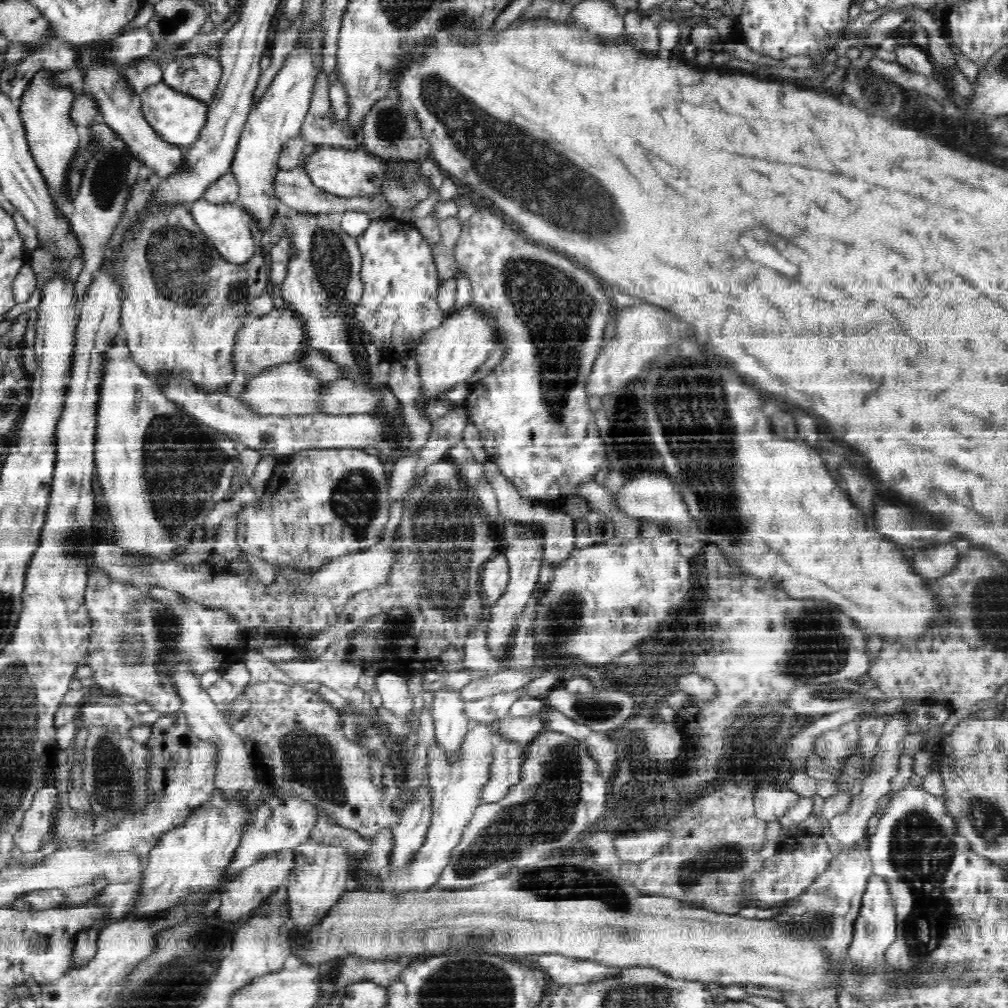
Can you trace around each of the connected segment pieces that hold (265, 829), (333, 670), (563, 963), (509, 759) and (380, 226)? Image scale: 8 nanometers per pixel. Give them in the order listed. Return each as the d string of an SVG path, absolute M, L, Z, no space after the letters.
M268 797L267 802L260 808L257 826L246 837L241 838L240 846L236 852L236 858L232 862L231 868L225 880L229 880L236 876L236 873L246 865L252 864L256 859L271 855L280 851L294 850L300 843L308 840L310 836L310 828L314 826L313 818L315 817L314 804L304 802L299 798L276 798Z
M330 644L318 660L279 660L276 668L292 683L310 684L318 680L322 685L338 693L347 702L364 707L364 692L356 687L356 678L362 673L358 665L339 664L347 644Z
M557 953L547 955L526 955L524 959L534 962L548 971L554 984L588 984L616 980L624 974L622 967L608 966L592 959L577 959Z
M509 740L496 741L492 747L488 778L481 784L476 800L480 803L496 802L506 796L508 789L519 779L524 747Z
M394 216L373 218L368 228L356 237L356 242L363 256L357 274L362 292L355 303L347 306L349 314L368 333L369 343L380 350L384 360L390 364L404 360L413 355L416 346L428 332L442 326L449 315L437 305L441 280L432 247L414 223Z

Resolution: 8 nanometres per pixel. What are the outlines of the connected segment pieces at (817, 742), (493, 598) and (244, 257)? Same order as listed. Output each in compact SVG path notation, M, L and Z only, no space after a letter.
M860 712L852 721L818 734L812 744L812 756L822 760L822 768L832 776L841 775L845 758L860 748L860 726L872 717L872 713Z
M499 549L485 564L482 574L482 589L487 596L487 605L492 607L502 596L509 584L510 566L504 551Z
M202 194L200 200L196 200L191 204L191 212L196 224L202 229L214 248L217 248L222 258L228 260L228 262L244 264L256 254L259 239L251 228L251 221L237 204L235 205L232 202L213 204Z

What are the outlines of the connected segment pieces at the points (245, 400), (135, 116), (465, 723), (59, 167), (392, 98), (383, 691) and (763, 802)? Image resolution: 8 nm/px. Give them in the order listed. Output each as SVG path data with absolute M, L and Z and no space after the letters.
M296 360L264 367L256 376L248 377L238 399L248 410L261 415L316 413L317 382Z
M95 67L83 81L84 94L94 94L99 100L104 123L116 132L118 138L126 144L131 155L154 170L157 179L176 176L187 172L187 150L176 144L170 144L161 139L141 115L140 101L120 83L121 74L117 74L116 67Z
M438 691L436 699L432 702L431 714L434 724L435 744L441 750L441 754L445 756L448 764L456 764L462 760L462 746L468 738L472 723L464 716L462 710L463 701L458 699L458 692L454 691Z
M41 70L34 76L26 92L24 92L24 96L22 96L22 104L19 108L20 117L22 117L27 133L32 156L36 159L36 163L38 163L38 167L44 173L48 184L56 191L57 202L63 206L63 209L70 210L72 203L64 200L64 197L60 195L60 188L65 166L79 144L76 127L72 127L72 123L67 117L68 108L70 108L75 95L72 94L70 88L56 89L56 87L52 87L52 84L48 87L46 78L50 74L52 72Z
M393 87L387 96L378 98L362 120L359 135L363 142L363 150L374 158L392 163L420 162L429 154L428 140L424 138L420 116L412 106L405 105L400 88Z
M383 674L376 678L378 691L386 707L392 709L396 715L407 716L413 696L408 692L407 682L393 674Z
M789 786L785 789L762 788L754 794L754 804L756 804L756 816L762 820L779 820L792 808L798 800L800 794L791 790Z

